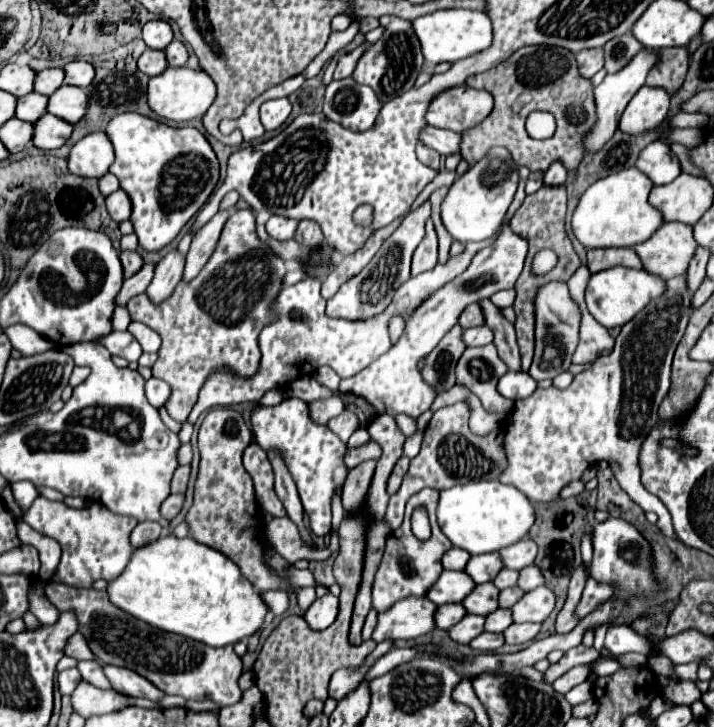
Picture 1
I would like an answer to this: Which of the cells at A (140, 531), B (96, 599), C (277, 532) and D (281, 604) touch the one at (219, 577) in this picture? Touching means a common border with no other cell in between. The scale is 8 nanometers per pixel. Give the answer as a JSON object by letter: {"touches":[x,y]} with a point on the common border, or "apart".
{"A":{"touches":[148,543]},"B":{"touches":[163,629]},"C":"apart","D":{"touches":[268,609]}}

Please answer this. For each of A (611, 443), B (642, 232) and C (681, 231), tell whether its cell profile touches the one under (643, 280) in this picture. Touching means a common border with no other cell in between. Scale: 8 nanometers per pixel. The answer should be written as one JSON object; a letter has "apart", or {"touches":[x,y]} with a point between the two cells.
{"A":{"touches":[649,303]},"B":"apart","C":{"touches":[654,274]}}

